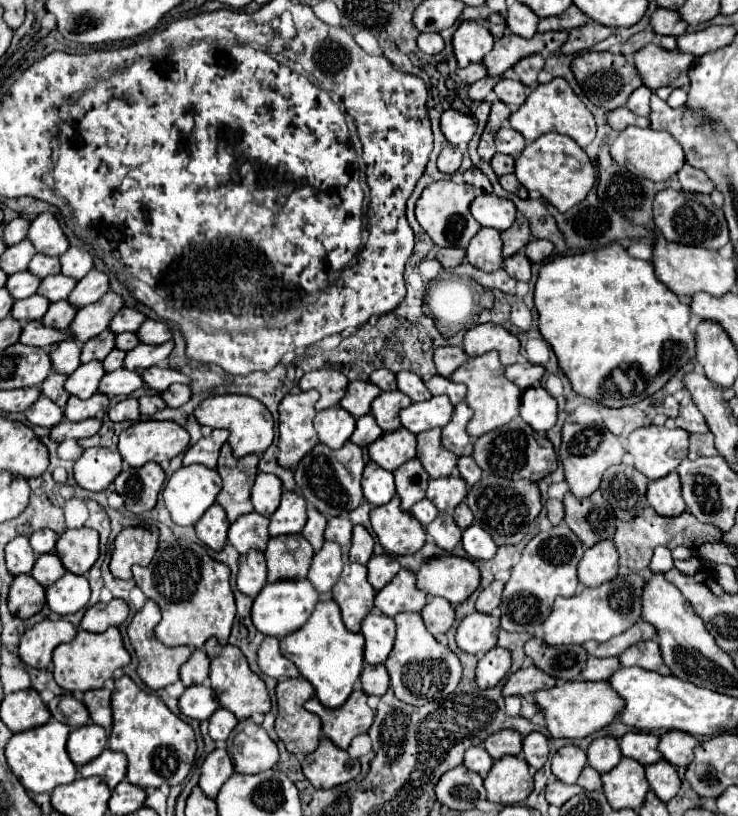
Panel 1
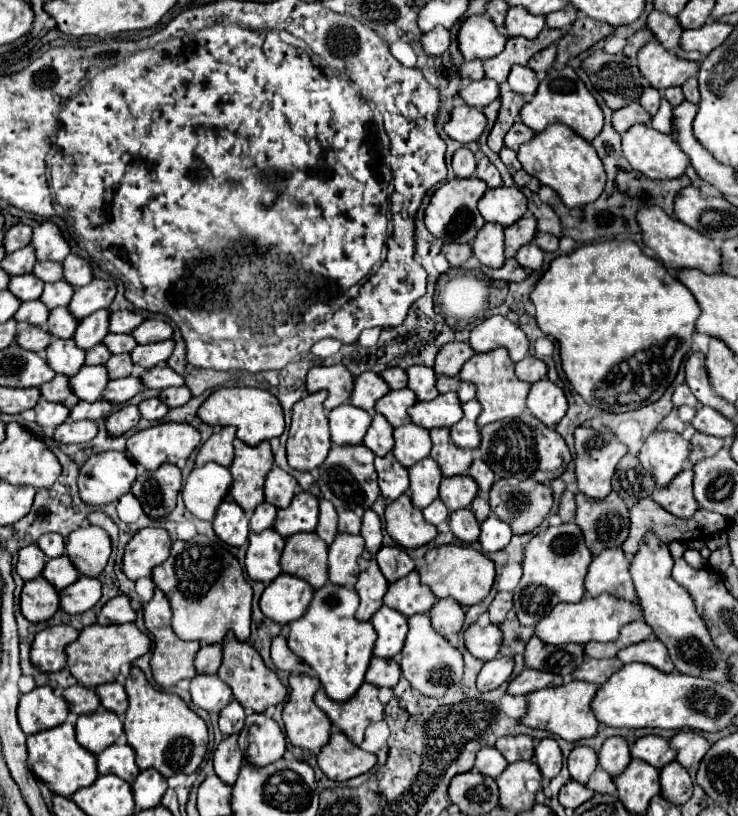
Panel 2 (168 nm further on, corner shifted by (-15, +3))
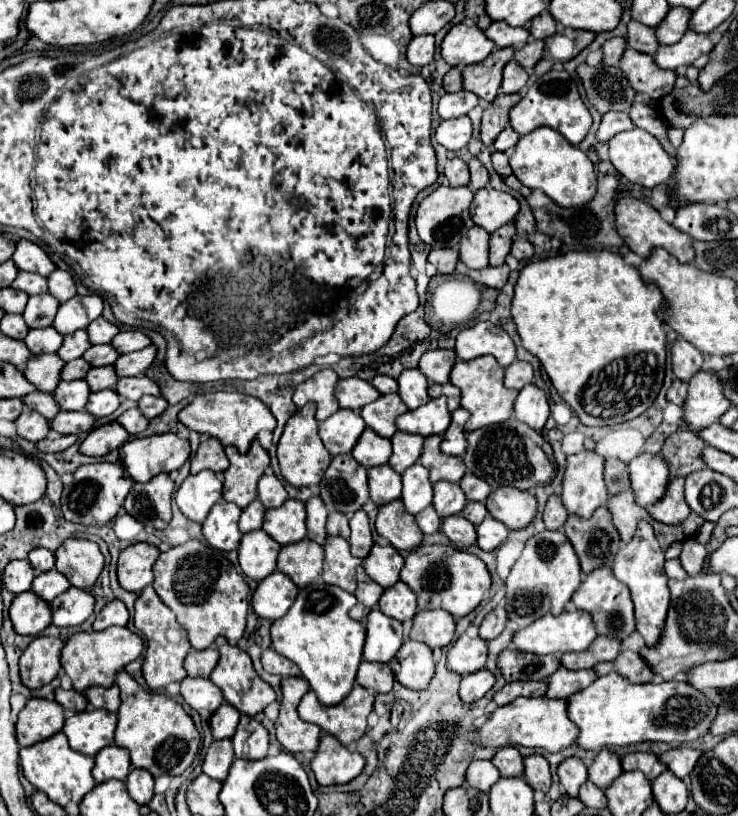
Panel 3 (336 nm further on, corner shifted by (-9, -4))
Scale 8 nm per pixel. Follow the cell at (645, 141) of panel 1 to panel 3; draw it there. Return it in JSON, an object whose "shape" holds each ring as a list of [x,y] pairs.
{"shape":[[[634,127],[630,131],[622,131],[622,133],[614,135],[614,139],[608,141],[608,147],[610,147],[610,161],[612,161],[612,165],[630,183],[638,183],[642,187],[656,187],[660,183],[666,183],[670,173],[674,171],[672,159],[664,151],[664,147],[658,143],[658,139],[654,135],[650,135],[644,129]]]}

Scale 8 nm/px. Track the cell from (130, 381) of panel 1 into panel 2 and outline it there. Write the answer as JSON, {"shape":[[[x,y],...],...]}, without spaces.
{"shape":[[[126,376],[126,378],[120,378],[120,380],[110,380],[102,398],[110,400],[114,404],[120,404],[120,402],[126,402],[132,396],[136,396],[140,390],[142,390],[140,378],[138,376]]]}

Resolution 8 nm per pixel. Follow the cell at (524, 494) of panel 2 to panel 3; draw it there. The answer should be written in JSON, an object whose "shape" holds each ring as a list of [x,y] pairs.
{"shape":[[[498,487],[488,495],[486,507],[490,515],[502,521],[508,529],[522,529],[534,519],[538,503],[528,491],[520,491],[516,487]]]}

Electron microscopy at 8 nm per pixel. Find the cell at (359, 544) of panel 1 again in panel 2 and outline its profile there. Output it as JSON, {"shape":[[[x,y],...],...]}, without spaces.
{"shape":[[[366,510],[364,512],[360,536],[366,540],[366,548],[364,548],[362,558],[372,560],[376,556],[376,552],[382,548],[382,522],[376,516],[374,510]]]}

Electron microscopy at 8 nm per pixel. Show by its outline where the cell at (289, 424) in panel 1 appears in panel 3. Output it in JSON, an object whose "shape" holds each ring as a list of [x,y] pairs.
{"shape":[[[308,403],[302,409],[298,409],[286,421],[282,437],[278,441],[278,463],[280,463],[282,477],[294,487],[318,485],[332,459],[332,455],[326,451],[322,439],[318,437],[318,421],[314,419],[314,411],[316,411],[314,403]]]}

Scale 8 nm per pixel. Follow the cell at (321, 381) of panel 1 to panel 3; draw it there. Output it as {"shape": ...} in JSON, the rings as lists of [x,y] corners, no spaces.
{"shape":[[[322,369],[312,375],[308,381],[300,383],[294,391],[294,405],[304,407],[306,403],[316,403],[316,419],[324,421],[334,411],[338,411],[338,403],[334,399],[334,387],[338,383],[338,375],[332,369]]]}

